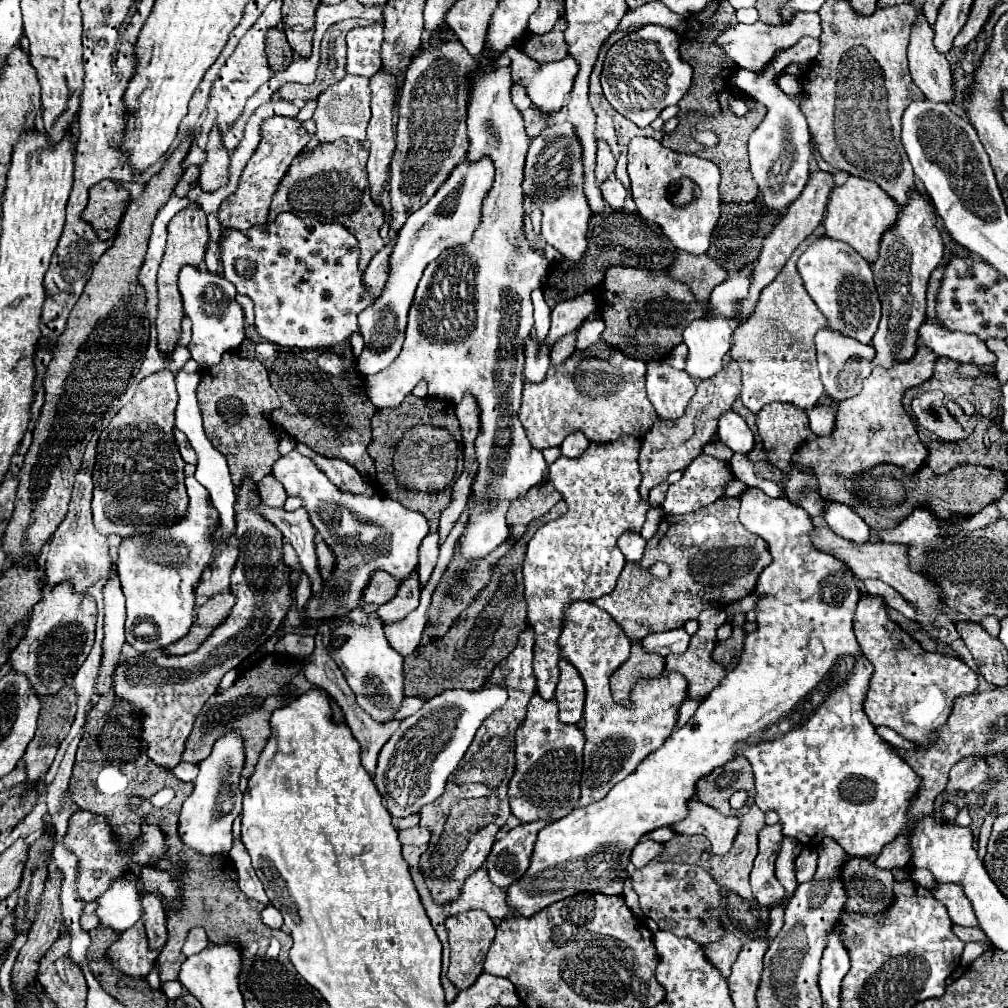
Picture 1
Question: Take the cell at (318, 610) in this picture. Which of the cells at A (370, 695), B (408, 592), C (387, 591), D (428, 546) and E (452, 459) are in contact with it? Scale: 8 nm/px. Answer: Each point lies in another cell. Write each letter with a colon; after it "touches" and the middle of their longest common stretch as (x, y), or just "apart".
A: touches (349, 612)
B: touches (408, 577)
C: touches (371, 579)
D: touches (418, 551)
E: touches (408, 507)

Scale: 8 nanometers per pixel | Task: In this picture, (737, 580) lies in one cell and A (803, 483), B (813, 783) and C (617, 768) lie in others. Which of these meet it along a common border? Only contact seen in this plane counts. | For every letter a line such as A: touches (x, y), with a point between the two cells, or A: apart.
A: apart
B: touches (759, 537)
C: touches (613, 619)

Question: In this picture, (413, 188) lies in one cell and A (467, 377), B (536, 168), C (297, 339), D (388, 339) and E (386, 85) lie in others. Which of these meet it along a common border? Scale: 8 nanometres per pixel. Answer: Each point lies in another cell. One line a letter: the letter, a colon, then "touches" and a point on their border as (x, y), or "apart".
A: touches (466, 113)
B: apart
C: touches (366, 286)
D: touches (405, 222)
E: touches (394, 149)

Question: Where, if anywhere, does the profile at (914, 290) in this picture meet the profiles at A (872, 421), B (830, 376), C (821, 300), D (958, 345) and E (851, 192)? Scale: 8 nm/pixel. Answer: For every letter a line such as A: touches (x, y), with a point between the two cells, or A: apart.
A: touches (898, 361)
B: touches (873, 356)
C: touches (879, 301)
D: touches (919, 330)
E: touches (883, 236)

